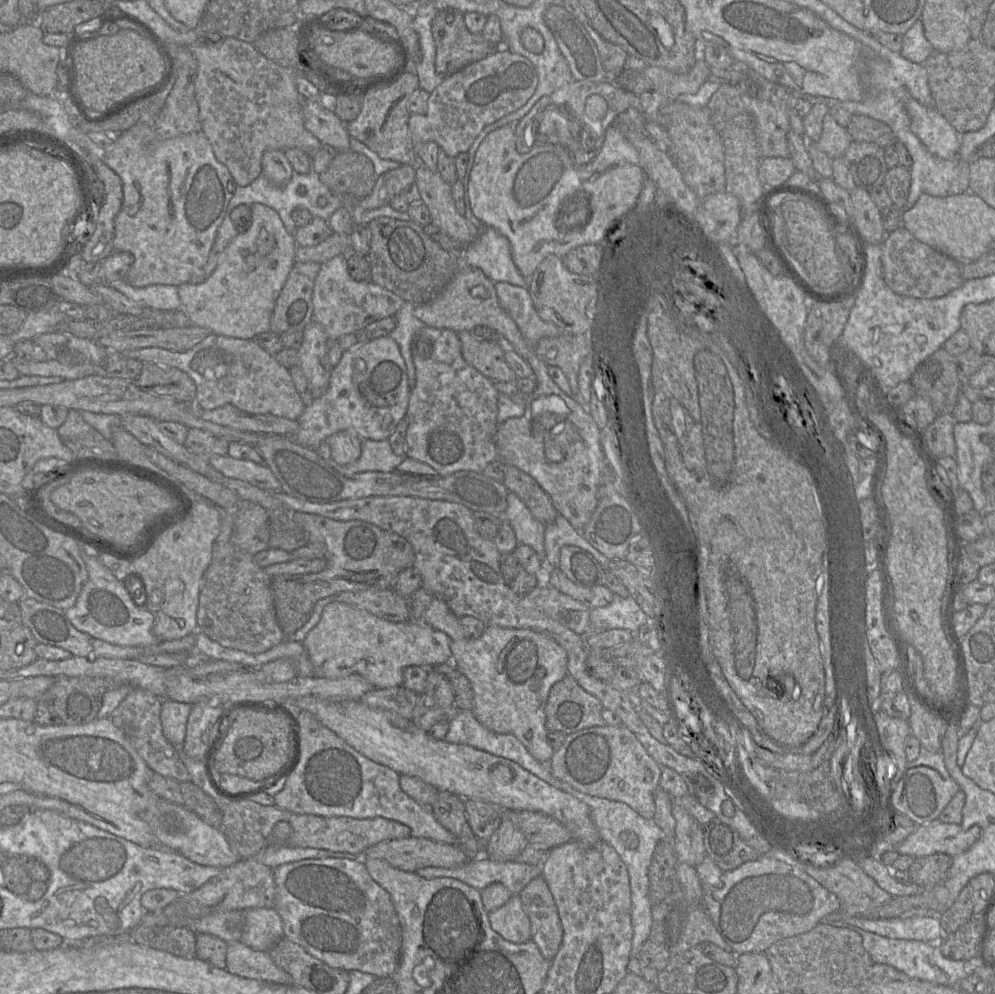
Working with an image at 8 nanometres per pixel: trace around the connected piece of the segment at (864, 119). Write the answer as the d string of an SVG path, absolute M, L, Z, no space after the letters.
M852 115L846 129L852 141L873 143L883 149L898 141L887 124L864 115Z

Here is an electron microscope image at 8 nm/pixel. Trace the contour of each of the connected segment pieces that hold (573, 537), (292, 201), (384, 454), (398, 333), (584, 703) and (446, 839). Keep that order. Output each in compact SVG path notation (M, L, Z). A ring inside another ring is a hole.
M559 515L553 523L545 526L544 534L547 567L556 569L559 566L560 550L563 546L577 546L591 553L604 568L608 568L609 559L595 549L571 523Z
M294 171L291 180L284 186L274 185L270 180L261 173L251 184L248 186L238 186L231 198L226 214L230 214L231 211L239 205L252 205L254 203L260 203L273 209L280 216L283 225L287 232L294 234L296 227L291 218L291 213L296 208L304 208L308 210L313 217L321 218L328 221L330 216L339 208L345 207L350 210L352 219L355 225L367 225L370 221L378 217L389 217L402 221L409 221L410 218L407 213L402 213L394 210L391 206L384 205L374 210L364 210L358 204L358 199L352 196L338 196L332 192L325 184L323 184L319 178L319 175L314 171L310 171L308 174L298 174Z
M388 439L363 440L359 458L348 465L336 465L336 468L340 474L346 476L369 471L394 472L404 458L406 457L394 454Z
M410 302L403 303L394 316L396 325L388 335L398 343L401 355L405 360L410 391L416 383L415 366L411 354L411 340L416 331L426 326L413 315L415 306Z
M566 675L556 682L550 692L545 707L545 726L551 732L562 732L565 735L587 728L606 725L602 718L602 703L583 689L572 677Z
M303 710L295 712L300 729L300 761L283 783L282 790L274 795L275 806L301 815L355 819L384 818L408 826L411 829L411 837L457 845L456 837L437 821L432 811L401 789L400 775L397 772L359 753L310 712Z

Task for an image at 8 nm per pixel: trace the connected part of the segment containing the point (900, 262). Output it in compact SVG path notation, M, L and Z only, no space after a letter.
M904 226L887 234L881 245L884 281L898 295L920 299L939 298L965 282L957 261L920 242Z

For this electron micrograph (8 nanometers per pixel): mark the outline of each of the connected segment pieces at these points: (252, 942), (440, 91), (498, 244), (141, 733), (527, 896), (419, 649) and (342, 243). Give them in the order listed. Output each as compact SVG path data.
M251 908L245 911L241 940L257 951L269 951L283 937L283 922L274 908Z
M496 49L486 58L447 76L430 94L425 114L410 114L408 129L412 145L435 142L448 157L468 152L488 125L523 107L538 86L538 73L524 56Z
M484 227L477 239L464 247L462 260L459 259L459 268L462 265L480 269L494 283L505 282L527 288L528 279L519 272L512 259L509 240L492 227Z
M133 686L109 718L153 772L179 782L190 782L189 772L179 758L178 749L163 735L160 721L161 703L162 699L148 690Z
M541 876L533 879L519 894L523 909L531 923L531 940L537 944L542 956L552 961L563 939L563 927L549 887Z
M339 601L326 605L317 625L302 642L312 662L315 677L338 679L358 674L375 689L403 684L403 670L408 666L432 668L452 661L451 639L423 622L391 622L366 610Z
M332 233L325 241L312 247L297 247L295 262L322 264L336 256L351 253L349 234Z

